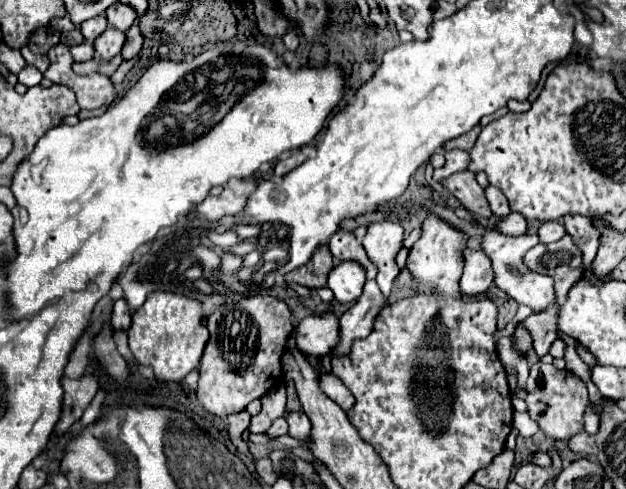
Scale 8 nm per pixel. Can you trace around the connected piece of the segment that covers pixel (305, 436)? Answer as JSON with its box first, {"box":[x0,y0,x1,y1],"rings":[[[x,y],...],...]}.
{"box":[287,412,311,442],"rings":[[[303,412],[287,414],[287,422],[289,422],[289,436],[293,436],[301,442],[311,440],[311,422]]]}

